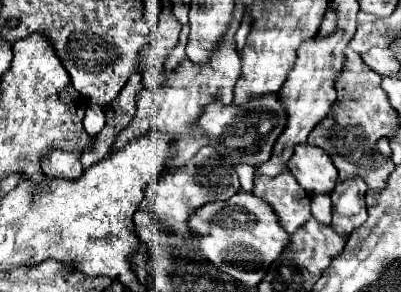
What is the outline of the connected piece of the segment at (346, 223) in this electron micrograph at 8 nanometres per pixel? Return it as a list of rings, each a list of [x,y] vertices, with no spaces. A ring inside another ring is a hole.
[[[362,177],[340,181],[332,191],[332,223],[336,231],[350,233],[366,219],[366,183]]]

